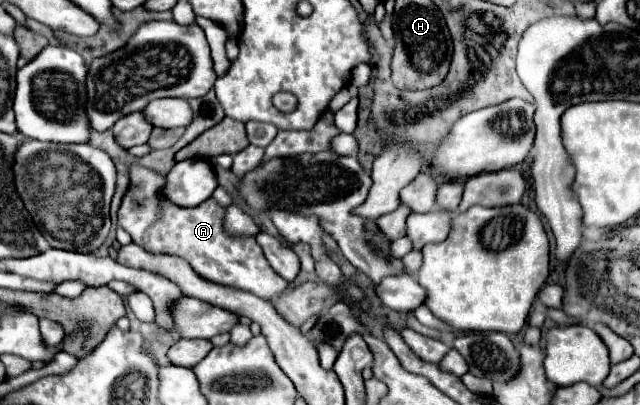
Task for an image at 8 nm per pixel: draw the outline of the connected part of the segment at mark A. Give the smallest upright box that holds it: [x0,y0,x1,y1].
[118,165,288,301]

